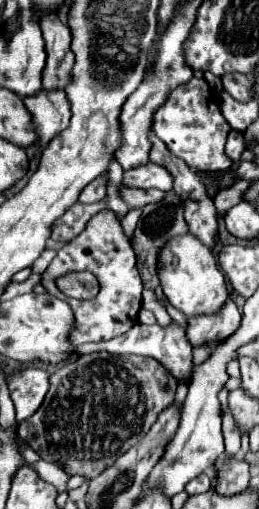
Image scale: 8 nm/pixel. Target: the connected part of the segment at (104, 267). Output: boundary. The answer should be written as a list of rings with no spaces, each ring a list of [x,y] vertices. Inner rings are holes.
[[[109,209],[95,215],[79,237],[65,243],[57,251],[55,259],[43,273],[41,283],[53,297],[59,297],[71,305],[71,309],[75,313],[75,329],[71,331],[69,341],[75,347],[79,347],[83,343],[109,341],[113,337],[127,333],[137,323],[137,313],[141,309],[143,283],[141,283],[141,275],[137,271],[137,259],[135,259],[131,241],[123,233],[123,227],[121,227],[119,219],[115,217],[115,213]],[[77,271],[83,271],[83,273],[77,273]],[[69,297],[75,297],[75,299],[69,299]],[[79,299],[89,299],[89,301],[79,301]]]

